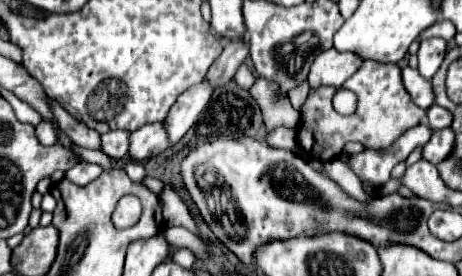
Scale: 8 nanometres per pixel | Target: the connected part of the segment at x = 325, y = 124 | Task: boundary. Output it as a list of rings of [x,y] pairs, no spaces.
[[[364,61],[360,65],[360,69],[352,77],[348,77],[348,81],[344,83],[346,89],[350,89],[358,95],[358,109],[356,109],[356,113],[352,113],[348,117],[344,117],[332,109],[332,97],[336,93],[334,87],[310,89],[304,105],[298,109],[300,125],[298,125],[296,139],[298,139],[304,155],[326,163],[326,161],[336,159],[348,141],[358,141],[366,149],[386,149],[406,129],[418,125],[426,117],[426,111],[412,103],[408,91],[404,89],[400,71],[402,71],[400,65],[392,65],[392,63],[382,65],[376,61]]]

